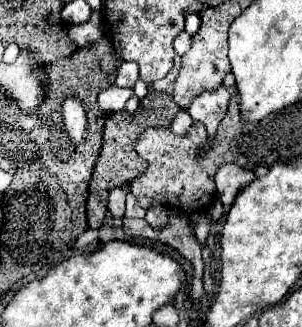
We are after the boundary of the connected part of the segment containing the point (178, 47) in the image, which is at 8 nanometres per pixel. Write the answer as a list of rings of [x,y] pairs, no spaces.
[[[181,32],[177,38],[175,38],[175,52],[179,54],[179,56],[183,56],[185,52],[189,52],[189,48],[191,48],[191,36],[189,34],[185,34],[185,32]]]

